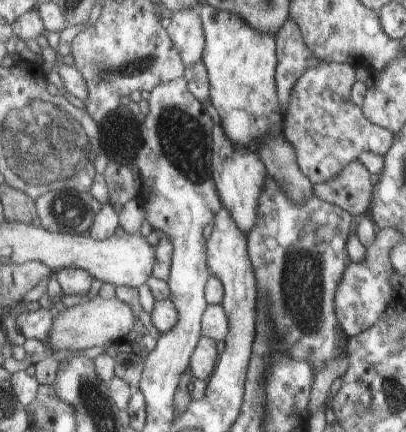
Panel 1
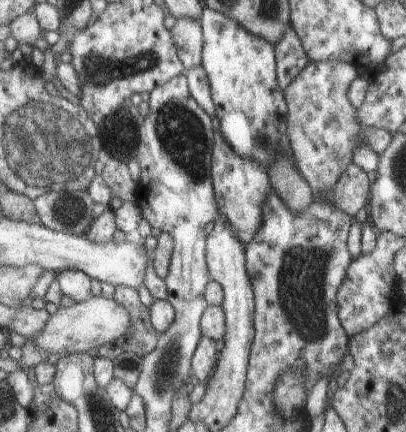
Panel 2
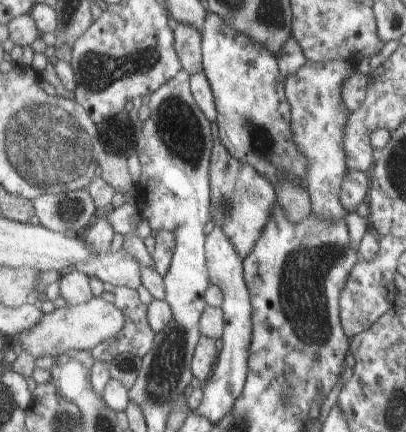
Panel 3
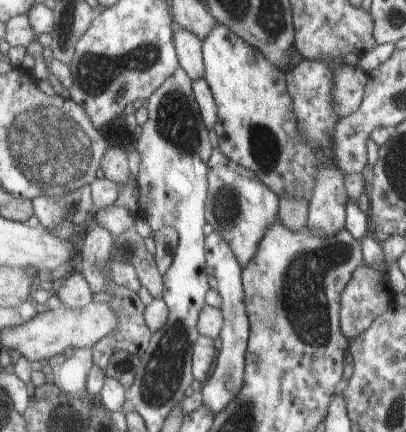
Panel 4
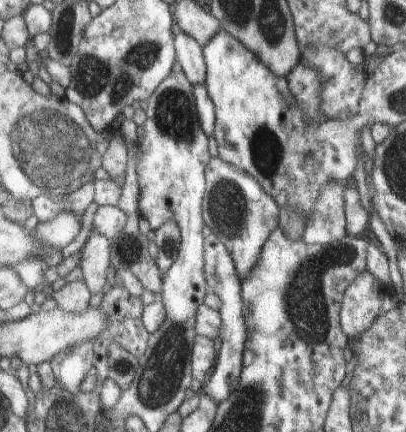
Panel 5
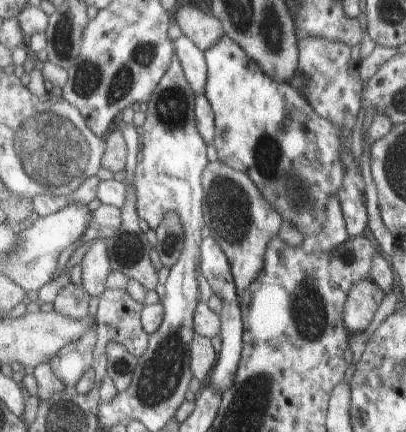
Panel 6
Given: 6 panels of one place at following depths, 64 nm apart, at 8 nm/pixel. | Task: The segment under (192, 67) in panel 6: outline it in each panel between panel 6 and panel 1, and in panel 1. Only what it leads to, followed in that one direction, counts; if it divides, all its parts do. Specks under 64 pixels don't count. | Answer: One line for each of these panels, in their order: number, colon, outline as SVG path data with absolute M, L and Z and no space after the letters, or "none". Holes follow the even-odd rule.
1: M185 8L175 14L167 14L171 24L167 26L167 34L173 40L173 46L177 48L181 60L185 66L197 64L203 58L205 50L205 34L203 34L203 22L197 12L197 8Z
2: M179 18L171 28L171 36L177 46L179 60L183 62L185 70L203 64L203 26L195 18Z
3: M179 24L175 28L175 52L183 64L183 70L191 76L203 70L203 50L201 50L203 34L193 26Z
4: M179 30L175 32L175 50L179 56L179 66L189 74L189 78L201 80L205 76L205 62L203 62L203 40L189 32L189 30Z
5: M179 32L175 36L175 50L177 50L177 64L181 66L183 74L193 86L199 86L207 78L207 64L203 56L203 46L191 38L189 34Z

